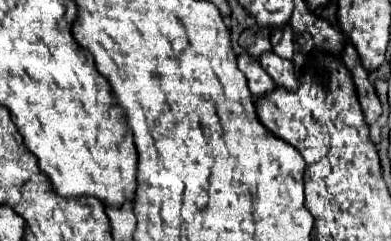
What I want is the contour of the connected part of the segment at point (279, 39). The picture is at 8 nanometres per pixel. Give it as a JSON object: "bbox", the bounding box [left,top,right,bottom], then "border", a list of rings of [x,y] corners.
{"bbox":[271,25,293,59],"border":[[[285,25],[283,29],[273,29],[271,31],[271,45],[279,57],[293,59],[293,31],[291,31],[291,27]]]}

